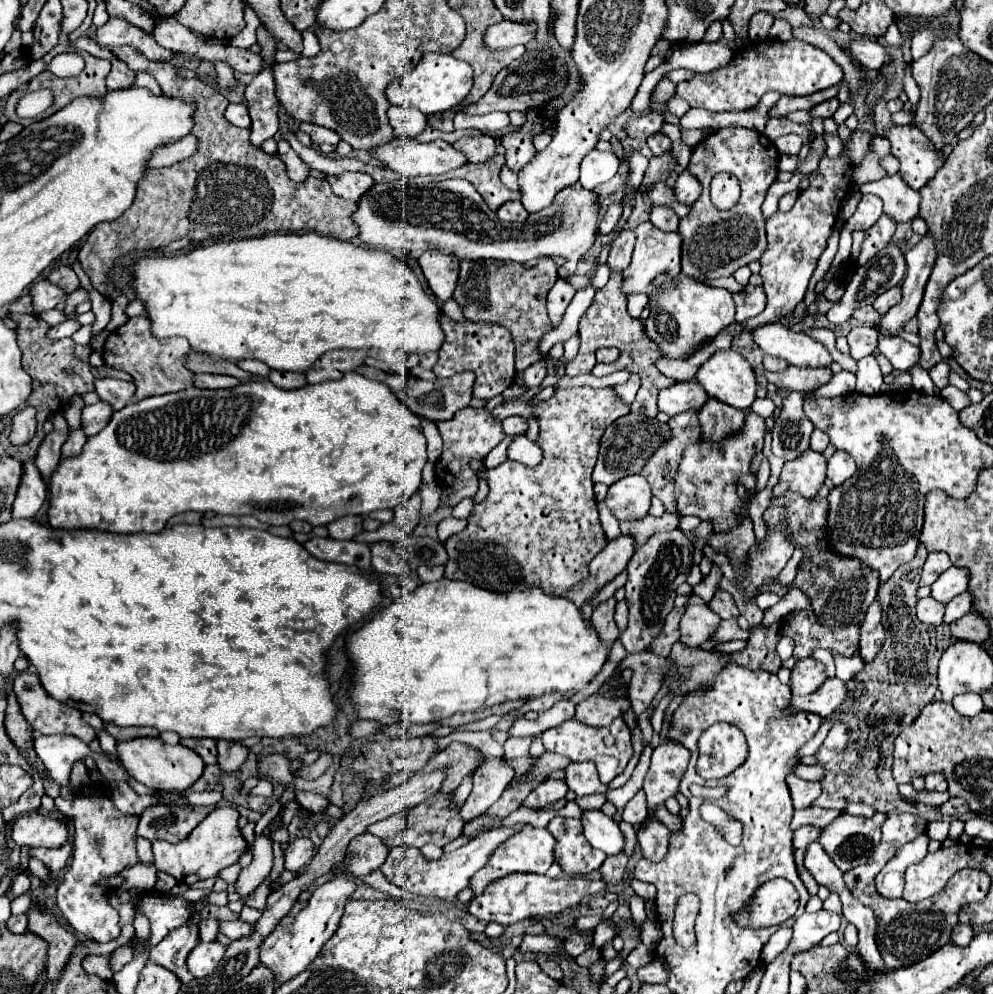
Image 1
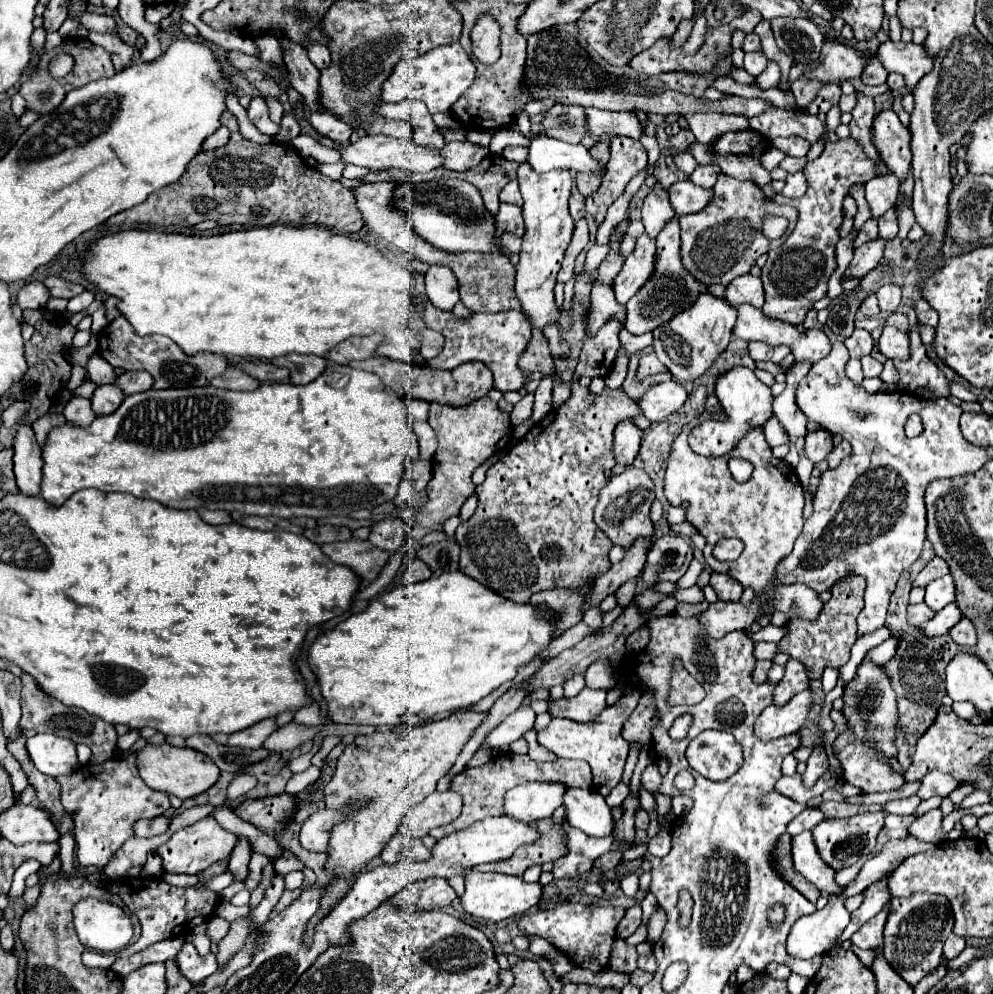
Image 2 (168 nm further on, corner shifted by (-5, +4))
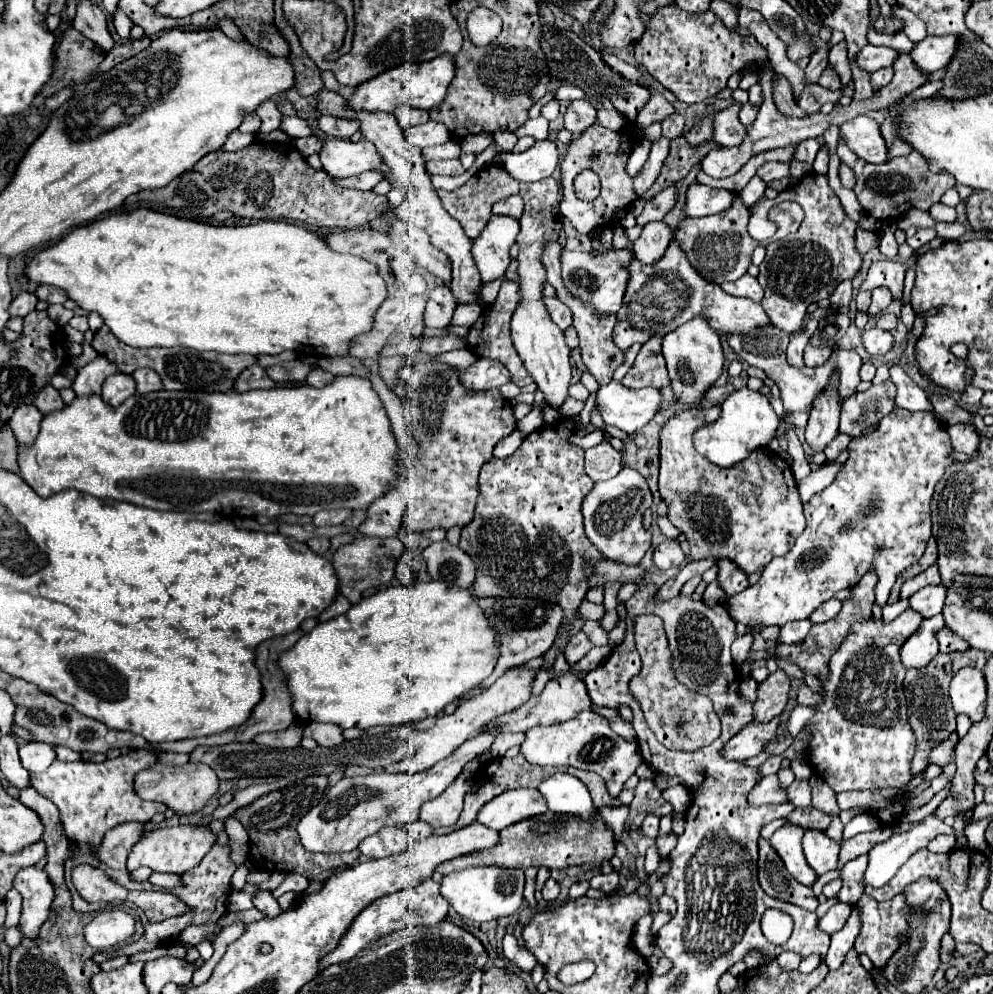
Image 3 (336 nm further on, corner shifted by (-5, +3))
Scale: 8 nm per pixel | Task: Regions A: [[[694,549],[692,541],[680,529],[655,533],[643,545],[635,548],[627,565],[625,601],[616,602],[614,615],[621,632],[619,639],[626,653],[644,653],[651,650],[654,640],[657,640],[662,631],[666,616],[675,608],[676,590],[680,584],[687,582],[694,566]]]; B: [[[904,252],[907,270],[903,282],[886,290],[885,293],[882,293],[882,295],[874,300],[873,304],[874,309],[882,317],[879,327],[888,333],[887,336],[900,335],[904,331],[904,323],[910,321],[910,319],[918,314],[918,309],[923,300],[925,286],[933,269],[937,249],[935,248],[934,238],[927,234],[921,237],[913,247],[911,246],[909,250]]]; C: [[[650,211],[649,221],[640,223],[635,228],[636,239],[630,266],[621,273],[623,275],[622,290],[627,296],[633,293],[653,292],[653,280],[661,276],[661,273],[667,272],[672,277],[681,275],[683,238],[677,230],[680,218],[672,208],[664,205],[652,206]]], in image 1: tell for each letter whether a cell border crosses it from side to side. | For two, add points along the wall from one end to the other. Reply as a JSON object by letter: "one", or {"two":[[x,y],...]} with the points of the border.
{"A":{"two":[[625,601],[628,607],[628,619],[625,628],[621,632]]},"B":{"two":[[901,284],[900,300],[881,316]]},"C":{"two":[[649,219],[663,231],[676,230]]}}

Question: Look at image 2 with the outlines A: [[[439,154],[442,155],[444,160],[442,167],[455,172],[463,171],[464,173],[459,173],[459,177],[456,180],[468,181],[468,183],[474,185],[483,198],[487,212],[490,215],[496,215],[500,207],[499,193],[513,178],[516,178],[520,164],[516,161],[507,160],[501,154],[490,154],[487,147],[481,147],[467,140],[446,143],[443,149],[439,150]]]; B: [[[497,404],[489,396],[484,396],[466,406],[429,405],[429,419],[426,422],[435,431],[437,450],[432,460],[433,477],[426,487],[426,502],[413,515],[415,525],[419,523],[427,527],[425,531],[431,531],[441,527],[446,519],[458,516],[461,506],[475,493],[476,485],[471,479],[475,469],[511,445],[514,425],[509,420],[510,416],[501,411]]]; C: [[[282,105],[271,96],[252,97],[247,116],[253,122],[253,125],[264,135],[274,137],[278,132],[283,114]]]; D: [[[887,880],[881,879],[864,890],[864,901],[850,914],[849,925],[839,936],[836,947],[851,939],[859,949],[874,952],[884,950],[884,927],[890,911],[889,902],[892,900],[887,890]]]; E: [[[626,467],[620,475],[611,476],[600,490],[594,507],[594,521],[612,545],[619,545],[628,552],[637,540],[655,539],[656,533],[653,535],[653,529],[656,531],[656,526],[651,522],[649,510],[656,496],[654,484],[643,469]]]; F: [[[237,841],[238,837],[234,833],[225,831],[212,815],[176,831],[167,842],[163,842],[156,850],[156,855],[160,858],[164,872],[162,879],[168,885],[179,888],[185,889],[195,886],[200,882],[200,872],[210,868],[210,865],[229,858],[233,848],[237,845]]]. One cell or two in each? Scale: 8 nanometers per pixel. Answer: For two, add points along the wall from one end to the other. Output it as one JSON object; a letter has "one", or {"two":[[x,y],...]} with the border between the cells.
{"A":{"two":[[489,154],[476,164],[464,172]]},"B":"one","C":{"two":[[264,97],[269,117],[278,124]]},"D":{"two":[[888,903],[867,920],[851,938]]},"E":"one","F":{"two":[[164,872],[187,872],[198,875]]}}

